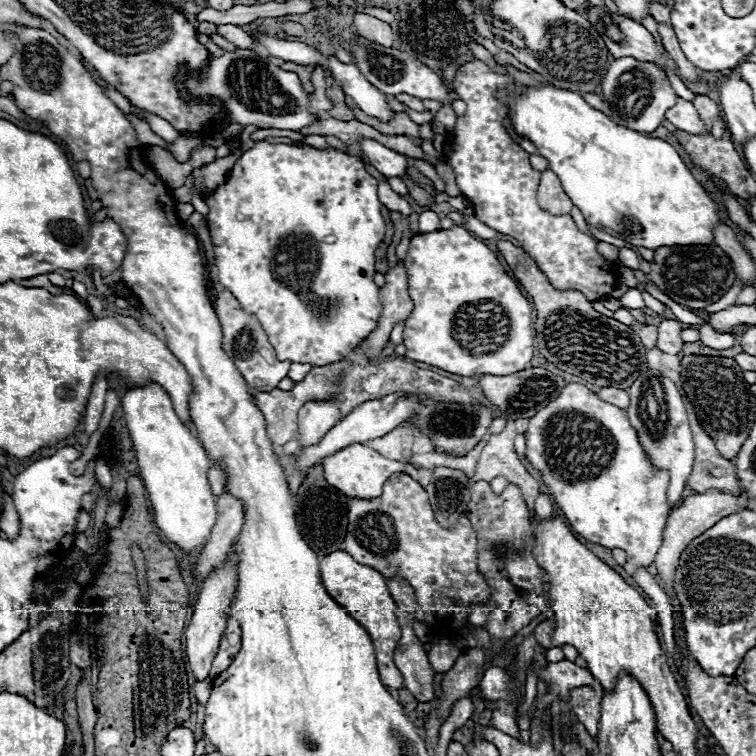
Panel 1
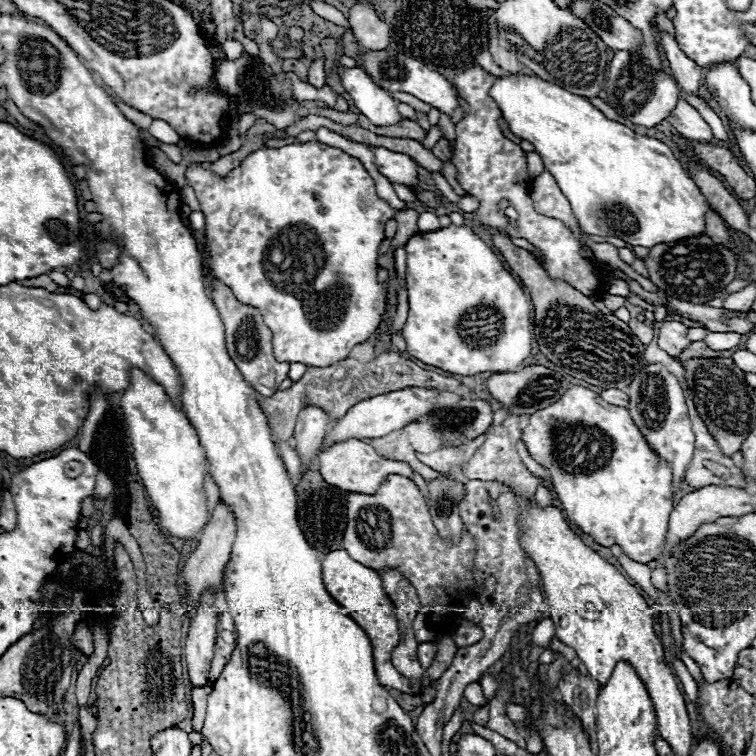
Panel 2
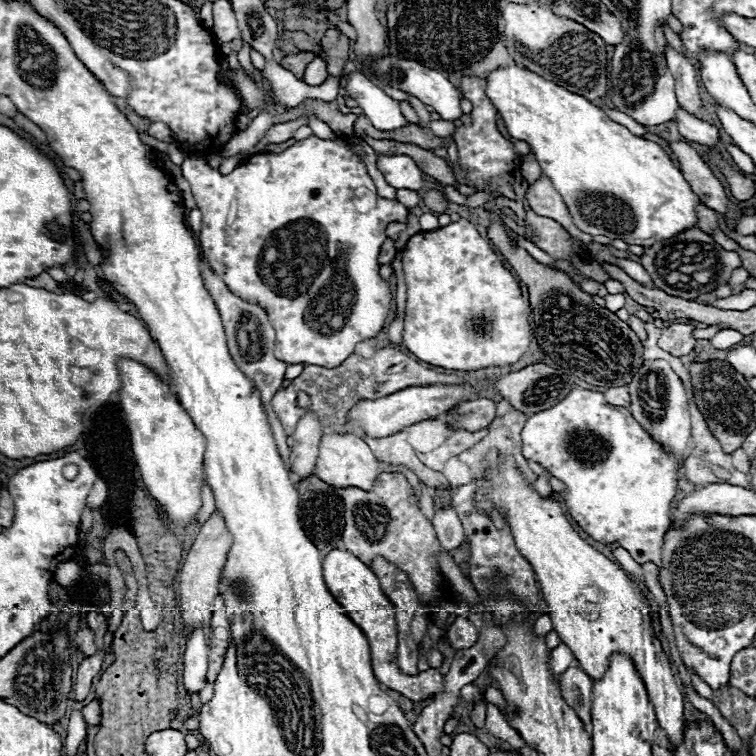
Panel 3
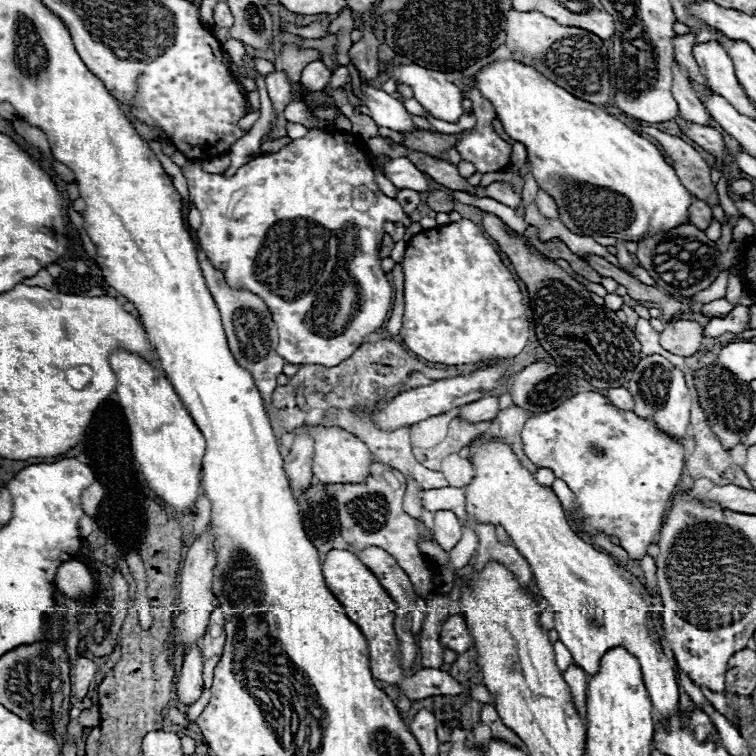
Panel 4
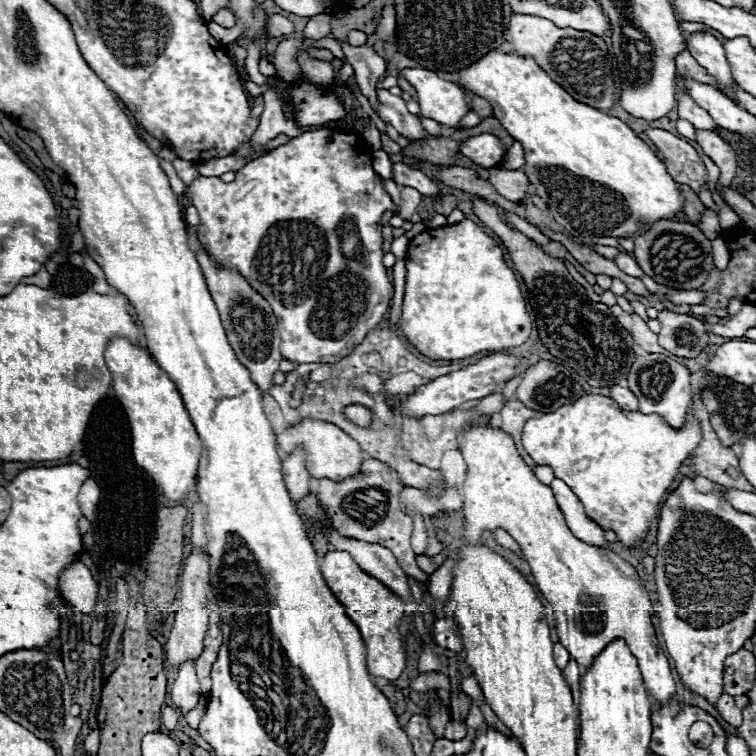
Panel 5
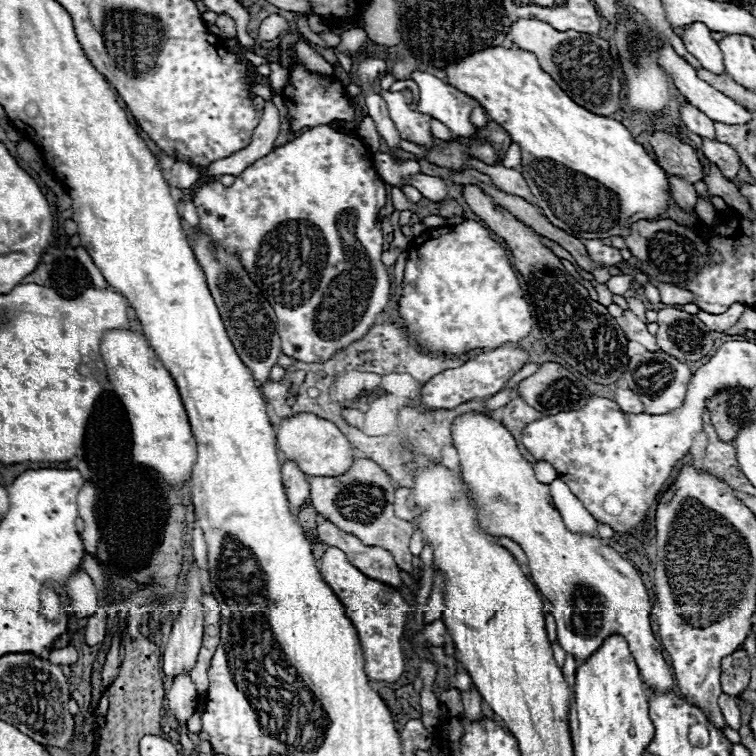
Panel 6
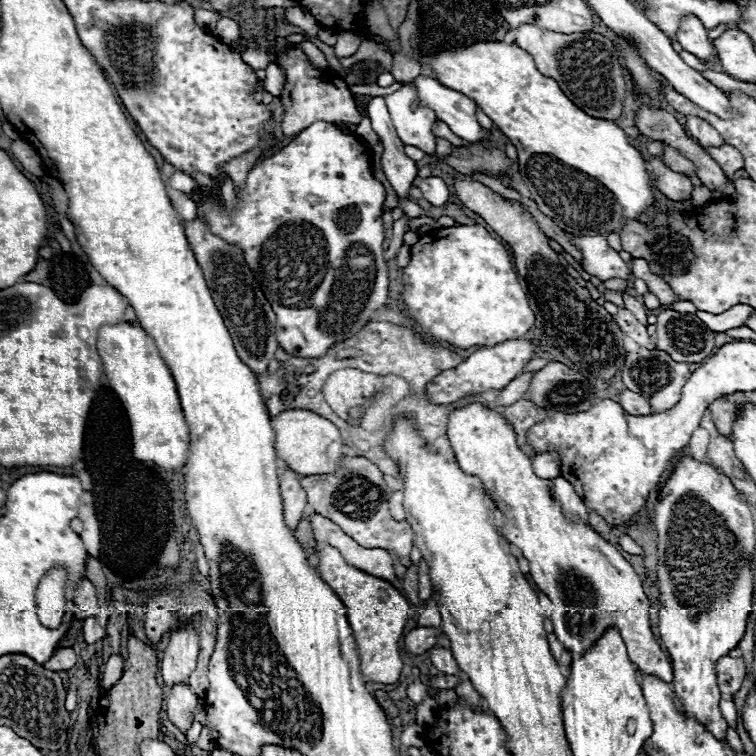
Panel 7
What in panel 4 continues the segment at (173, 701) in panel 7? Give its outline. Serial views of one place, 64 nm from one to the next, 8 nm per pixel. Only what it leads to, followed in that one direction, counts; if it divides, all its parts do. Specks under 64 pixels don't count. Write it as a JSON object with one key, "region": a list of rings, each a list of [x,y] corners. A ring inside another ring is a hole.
{"region":[[[192,644],[188,648],[176,686],[180,702],[190,706],[200,698],[204,682],[202,682],[202,650],[198,644]]]}

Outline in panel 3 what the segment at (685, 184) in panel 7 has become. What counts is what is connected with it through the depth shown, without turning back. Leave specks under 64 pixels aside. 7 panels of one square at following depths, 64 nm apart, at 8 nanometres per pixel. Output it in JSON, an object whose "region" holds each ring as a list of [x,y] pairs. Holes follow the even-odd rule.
{"region":[[[700,204],[700,206],[696,206],[696,212],[698,212],[698,228],[700,230],[704,230],[706,234],[712,234],[716,228],[720,228],[718,216],[712,208]]]}

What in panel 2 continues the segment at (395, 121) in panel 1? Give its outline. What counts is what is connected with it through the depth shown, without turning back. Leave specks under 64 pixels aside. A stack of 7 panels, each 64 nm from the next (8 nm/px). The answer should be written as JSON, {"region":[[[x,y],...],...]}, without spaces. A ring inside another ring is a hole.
{"region":[[[358,114],[358,124],[362,128],[368,128],[380,136],[390,136],[390,138],[412,138],[412,140],[418,140],[422,142],[426,138],[426,132],[414,122],[414,120],[408,120],[408,118],[402,118],[398,124],[394,126],[376,126],[372,124],[364,114]]]}

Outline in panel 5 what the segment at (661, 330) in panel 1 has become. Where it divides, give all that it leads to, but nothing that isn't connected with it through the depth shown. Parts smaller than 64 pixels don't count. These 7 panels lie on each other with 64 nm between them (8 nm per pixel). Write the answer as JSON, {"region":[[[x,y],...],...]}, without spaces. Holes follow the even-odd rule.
{"region":[[[662,310],[658,320],[662,322],[658,342],[670,354],[680,358],[696,358],[708,346],[708,324],[670,310]]]}

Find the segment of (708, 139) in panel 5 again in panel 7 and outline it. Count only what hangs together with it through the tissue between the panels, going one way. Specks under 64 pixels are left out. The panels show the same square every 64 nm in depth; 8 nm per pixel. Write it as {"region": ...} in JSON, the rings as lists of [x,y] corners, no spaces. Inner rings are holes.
{"region":[[[722,144],[722,146],[718,146],[718,148],[706,146],[704,150],[712,156],[712,160],[718,162],[718,166],[724,170],[724,174],[726,174],[728,178],[732,178],[734,172],[738,172],[740,168],[744,168],[744,158],[742,158],[742,154],[740,154],[736,148],[728,146],[728,144]]]}

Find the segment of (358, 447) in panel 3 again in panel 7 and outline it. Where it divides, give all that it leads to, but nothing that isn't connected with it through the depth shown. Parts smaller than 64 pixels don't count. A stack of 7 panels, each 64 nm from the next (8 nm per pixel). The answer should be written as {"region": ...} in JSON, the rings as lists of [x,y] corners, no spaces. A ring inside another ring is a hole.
{"region":[[[288,410],[280,416],[272,418],[272,426],[276,430],[276,454],[282,458],[292,470],[302,476],[314,474],[332,474],[338,470],[344,458],[344,440],[340,430],[326,418],[310,410]]]}

